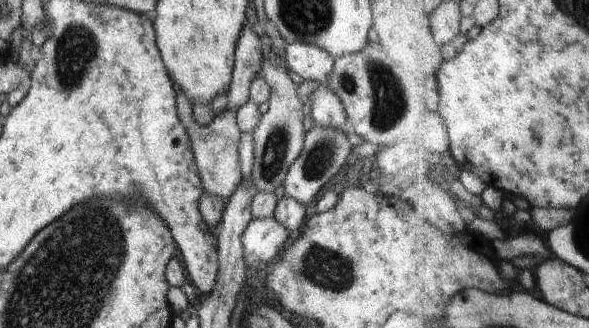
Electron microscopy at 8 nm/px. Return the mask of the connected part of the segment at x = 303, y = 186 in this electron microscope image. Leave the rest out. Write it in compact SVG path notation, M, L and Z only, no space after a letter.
M314 123L305 134L304 148L300 156L290 165L286 178L283 180L285 194L291 196L298 203L310 208L310 204L316 200L318 192L326 186L346 166L346 160L350 156L353 145L348 135L340 129L324 128Z

